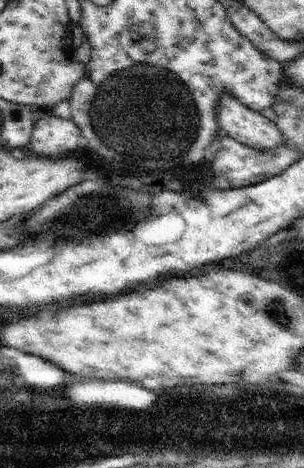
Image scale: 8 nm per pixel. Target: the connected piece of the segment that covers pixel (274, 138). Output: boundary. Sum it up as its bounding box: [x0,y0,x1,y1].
[215,96,287,150]

